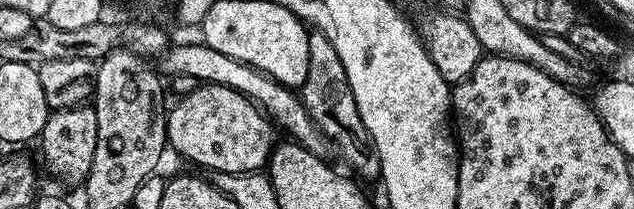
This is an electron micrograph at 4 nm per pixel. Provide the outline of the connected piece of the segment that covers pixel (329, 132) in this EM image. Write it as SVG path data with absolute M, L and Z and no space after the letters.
M321 32L309 33L308 41L310 42L309 69L306 82L300 87L300 97L303 104L311 114L312 121L319 126L324 136L335 147L338 146L341 156L357 173L354 174L361 181L379 181L380 159L378 158L378 150L362 122L361 114L358 113L354 92L350 89L349 78L346 77L346 70L343 69L337 51L334 50L334 46L330 45L330 40Z

